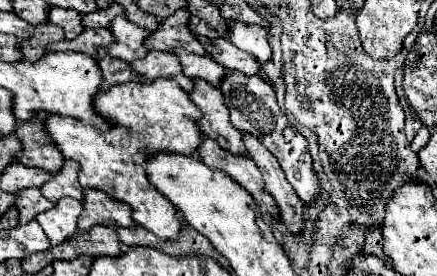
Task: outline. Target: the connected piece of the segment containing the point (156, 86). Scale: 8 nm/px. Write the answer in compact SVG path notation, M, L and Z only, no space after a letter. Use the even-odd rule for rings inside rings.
M156 79L152 83L124 83L110 91L98 93L94 105L102 117L106 117L114 127L108 131L90 129L88 125L68 125L64 117L50 115L46 119L46 131L54 139L56 147L66 159L74 159L82 165L80 185L92 187L108 193L120 203L132 207L132 217L138 225L146 227L160 239L176 241L182 229L176 207L150 185L144 163L156 153L178 153L196 155L202 145L202 129L198 121L202 111L190 101L188 93L172 79Z

